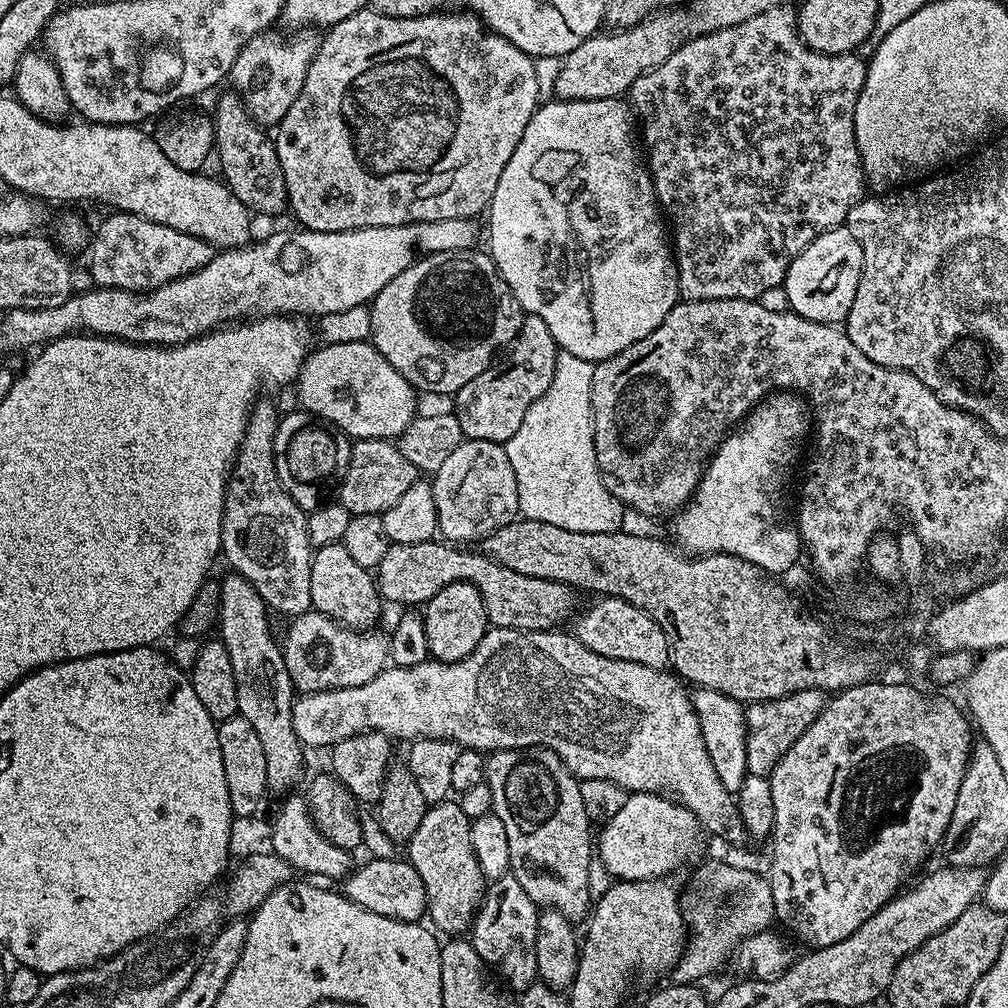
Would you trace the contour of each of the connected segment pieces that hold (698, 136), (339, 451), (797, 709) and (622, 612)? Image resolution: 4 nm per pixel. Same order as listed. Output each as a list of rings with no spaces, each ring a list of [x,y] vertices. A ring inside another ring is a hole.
[[[781,6],[754,14],[736,26],[693,35],[693,40],[685,39],[670,58],[666,58],[666,62],[644,72],[631,86],[631,107],[639,115],[640,112],[644,115],[642,140],[646,145],[646,163],[652,174],[656,197],[674,229],[674,255],[680,295],[684,300],[756,300],[764,290],[783,285],[792,259],[823,232],[841,227],[852,207],[862,199],[860,191],[865,191],[866,181],[854,134],[854,110],[868,69],[865,61],[860,61],[856,54],[828,56],[825,52],[809,48],[800,37],[797,24],[797,13]]]
[[[303,410],[295,411],[288,412],[285,416],[283,413],[279,417],[274,438],[274,462],[278,478],[290,494],[290,498],[294,498],[298,507],[311,510],[319,508],[322,503],[320,483],[327,476],[335,477],[338,469],[345,463],[350,451],[350,440],[339,428],[325,426]]]
[[[799,688],[777,700],[758,700],[749,703],[744,710],[746,722],[746,766],[750,776],[771,777],[774,766],[810,730],[814,718],[822,714],[826,703],[825,693],[818,688]]]
[[[606,596],[595,601],[588,609],[577,615],[574,620],[574,635],[579,638],[588,648],[594,650],[594,654],[602,654],[606,658],[625,660],[626,662],[638,662],[642,666],[651,668],[667,669],[670,664],[670,653],[668,650],[668,639],[650,618],[650,614],[643,612],[625,600],[619,600],[616,596]]]

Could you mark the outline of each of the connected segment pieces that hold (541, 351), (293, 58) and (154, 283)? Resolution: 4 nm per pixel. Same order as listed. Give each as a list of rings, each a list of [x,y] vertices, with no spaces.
[[[525,315],[515,340],[507,349],[504,365],[487,368],[478,378],[466,382],[454,397],[454,414],[469,440],[485,440],[504,444],[522,426],[526,410],[542,396],[554,378],[554,362],[558,349],[554,334],[537,316]]]
[[[312,28],[293,31],[293,36],[283,36],[276,31],[265,30],[250,38],[250,42],[242,46],[230,73],[231,87],[244,97],[248,113],[261,126],[279,124],[286,110],[294,106],[294,98],[298,98],[306,82],[310,62],[314,62],[314,54],[321,42],[321,37]]]
[[[113,211],[108,215],[112,216],[106,217],[97,228],[94,228],[94,235],[90,240],[90,251],[87,253],[93,285],[102,288],[121,288],[127,292],[148,292],[166,282],[182,278],[206,266],[206,262],[212,260],[214,255],[212,245],[202,238],[194,238],[194,234],[182,234],[182,230],[170,230],[170,226],[150,222],[145,216],[135,216],[129,212]]]

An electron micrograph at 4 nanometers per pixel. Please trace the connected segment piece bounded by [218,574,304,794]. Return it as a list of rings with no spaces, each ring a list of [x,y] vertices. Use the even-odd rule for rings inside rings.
[[[228,574],[220,585],[220,617],[218,619],[218,636],[224,641],[226,654],[230,654],[230,666],[234,666],[234,678],[238,686],[238,715],[246,718],[250,726],[254,726],[258,739],[262,742],[262,750],[266,753],[266,782],[269,793],[293,791],[296,783],[302,780],[304,745],[298,734],[294,734],[294,718],[292,717],[292,702],[294,689],[292,679],[286,670],[286,662],[281,645],[272,637],[272,624],[268,621],[270,609],[264,599],[254,590],[254,586],[246,578]]]

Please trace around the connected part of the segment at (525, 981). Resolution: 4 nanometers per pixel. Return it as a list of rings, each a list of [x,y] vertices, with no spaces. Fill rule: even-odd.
[[[506,875],[487,885],[484,901],[476,913],[476,921],[470,929],[470,941],[487,967],[497,977],[501,976],[513,993],[519,994],[531,984],[537,983],[538,958],[534,942],[538,938],[538,905],[522,890],[518,878]]]

